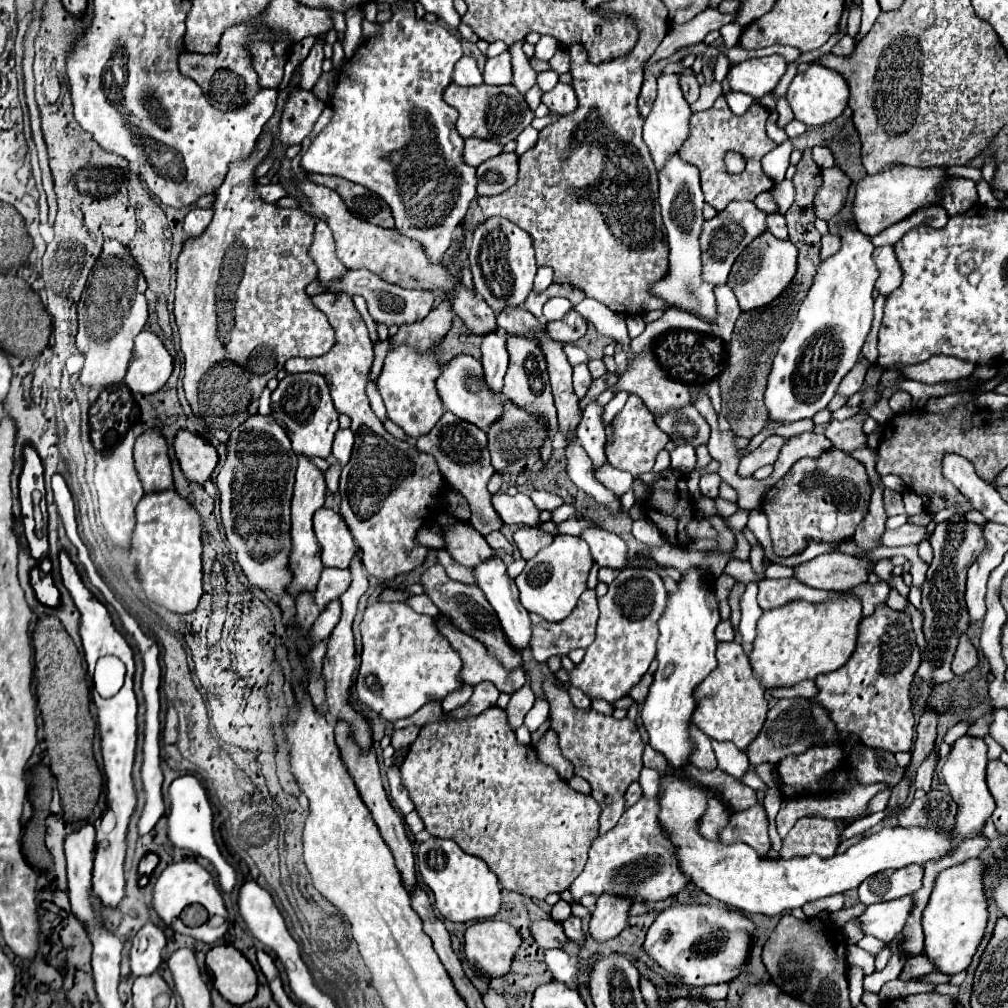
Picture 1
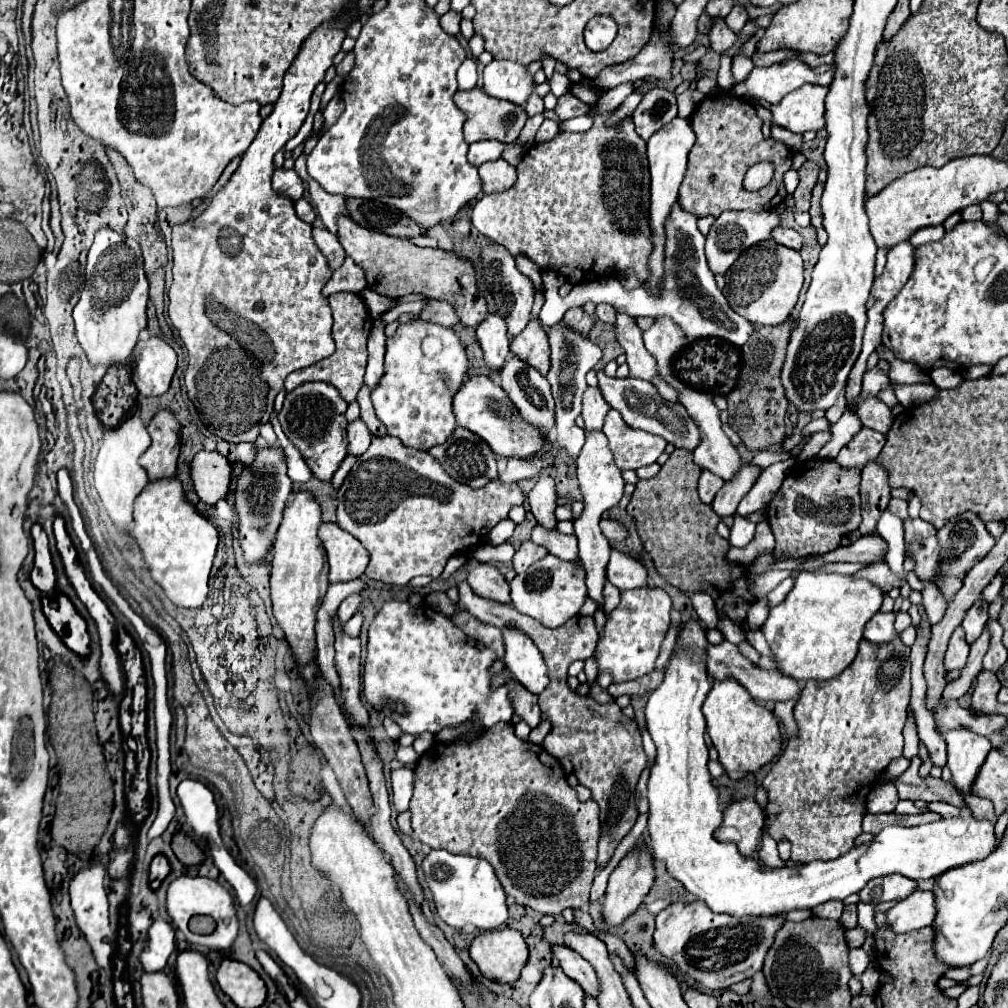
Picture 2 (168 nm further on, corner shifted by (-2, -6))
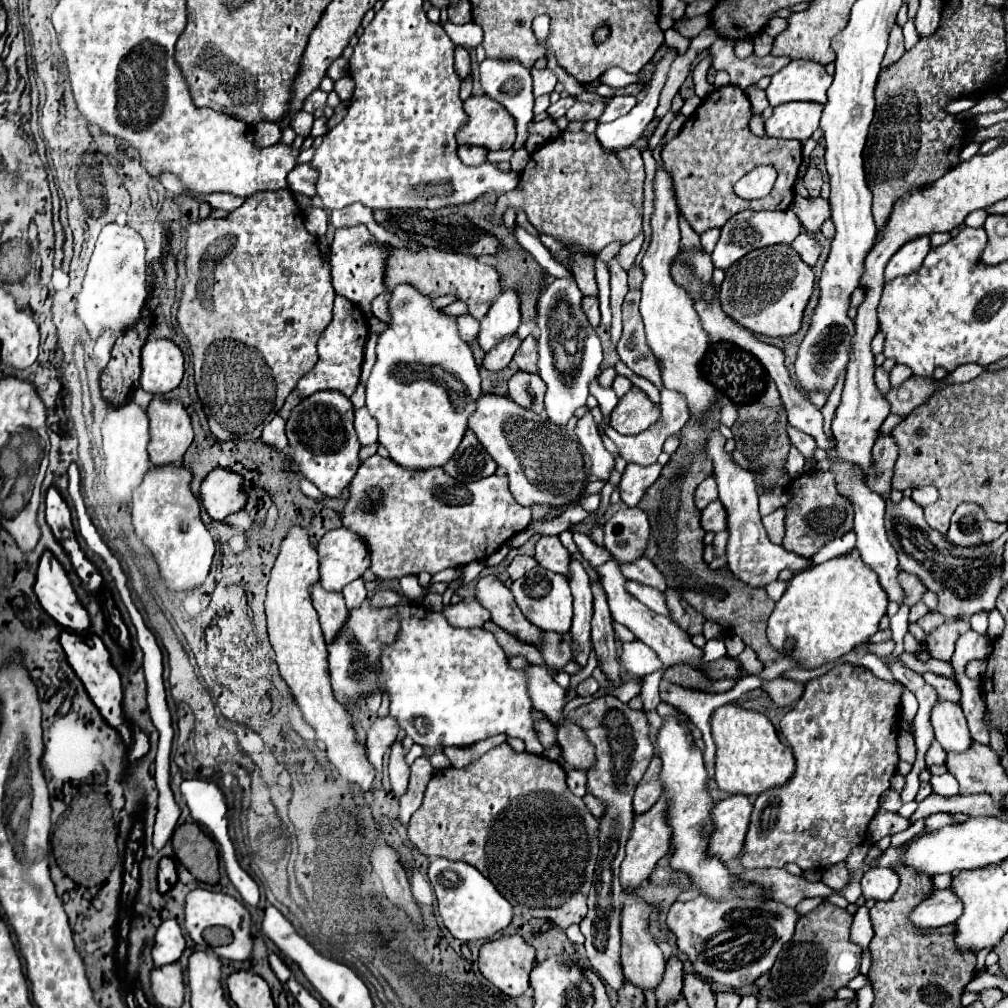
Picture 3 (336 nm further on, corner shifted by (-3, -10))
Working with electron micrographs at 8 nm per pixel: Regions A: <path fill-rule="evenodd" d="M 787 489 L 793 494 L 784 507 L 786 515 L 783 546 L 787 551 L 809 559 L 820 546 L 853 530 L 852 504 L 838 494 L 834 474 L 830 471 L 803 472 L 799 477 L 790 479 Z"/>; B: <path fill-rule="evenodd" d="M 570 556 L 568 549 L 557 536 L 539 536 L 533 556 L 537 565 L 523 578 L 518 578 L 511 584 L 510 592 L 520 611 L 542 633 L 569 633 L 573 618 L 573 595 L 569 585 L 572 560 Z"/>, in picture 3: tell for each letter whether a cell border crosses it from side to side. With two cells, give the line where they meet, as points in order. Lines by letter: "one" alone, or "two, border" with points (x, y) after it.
A: one
B: two, border (537, 565), (539, 564), (550, 571), (562, 574), (568, 580)

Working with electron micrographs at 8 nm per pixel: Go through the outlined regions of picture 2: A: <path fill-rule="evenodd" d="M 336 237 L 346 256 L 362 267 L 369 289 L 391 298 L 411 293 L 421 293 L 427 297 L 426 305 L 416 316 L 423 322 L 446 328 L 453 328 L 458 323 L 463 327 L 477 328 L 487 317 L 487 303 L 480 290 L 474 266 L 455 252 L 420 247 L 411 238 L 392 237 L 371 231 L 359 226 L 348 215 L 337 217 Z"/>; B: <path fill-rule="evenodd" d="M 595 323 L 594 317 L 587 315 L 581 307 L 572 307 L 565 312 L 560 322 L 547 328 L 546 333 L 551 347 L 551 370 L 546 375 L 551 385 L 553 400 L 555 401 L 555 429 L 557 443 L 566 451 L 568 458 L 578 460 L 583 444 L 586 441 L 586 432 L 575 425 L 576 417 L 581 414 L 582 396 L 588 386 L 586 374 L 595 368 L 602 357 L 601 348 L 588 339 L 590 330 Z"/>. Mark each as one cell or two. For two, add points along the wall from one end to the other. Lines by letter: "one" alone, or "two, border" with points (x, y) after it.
A: two, border (427, 298), (437, 298), (448, 302), (455, 309), (459, 322)
B: two, border (560, 321), (572, 330), (587, 337)

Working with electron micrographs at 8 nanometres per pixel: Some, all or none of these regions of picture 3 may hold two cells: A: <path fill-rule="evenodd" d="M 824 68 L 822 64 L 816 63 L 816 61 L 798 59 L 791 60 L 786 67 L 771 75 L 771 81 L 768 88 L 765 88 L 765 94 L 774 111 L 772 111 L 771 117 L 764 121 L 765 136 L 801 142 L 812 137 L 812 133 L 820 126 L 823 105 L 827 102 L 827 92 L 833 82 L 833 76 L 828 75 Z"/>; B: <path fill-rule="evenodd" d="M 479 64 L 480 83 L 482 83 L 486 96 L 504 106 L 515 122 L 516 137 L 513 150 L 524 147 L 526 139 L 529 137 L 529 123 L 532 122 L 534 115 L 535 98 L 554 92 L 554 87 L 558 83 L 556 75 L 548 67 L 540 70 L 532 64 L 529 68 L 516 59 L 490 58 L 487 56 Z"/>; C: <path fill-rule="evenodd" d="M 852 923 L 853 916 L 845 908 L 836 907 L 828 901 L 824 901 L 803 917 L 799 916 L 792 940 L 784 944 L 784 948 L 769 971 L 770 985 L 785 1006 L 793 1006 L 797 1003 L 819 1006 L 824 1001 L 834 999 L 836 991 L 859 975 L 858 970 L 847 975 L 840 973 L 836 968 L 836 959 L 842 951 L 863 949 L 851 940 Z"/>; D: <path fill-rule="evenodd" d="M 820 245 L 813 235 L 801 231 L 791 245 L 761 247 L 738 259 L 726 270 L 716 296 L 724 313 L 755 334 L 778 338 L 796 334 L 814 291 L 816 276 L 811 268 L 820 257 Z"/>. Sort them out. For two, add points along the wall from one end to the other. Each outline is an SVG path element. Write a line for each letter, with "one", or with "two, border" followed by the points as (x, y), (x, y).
A: two, border (822, 106), (819, 103), (810, 101), (789, 101), (774, 108)
B: two, border (530, 68), (532, 83), (534, 98)
C: one
D: two, border (791, 245), (800, 257), (811, 267)

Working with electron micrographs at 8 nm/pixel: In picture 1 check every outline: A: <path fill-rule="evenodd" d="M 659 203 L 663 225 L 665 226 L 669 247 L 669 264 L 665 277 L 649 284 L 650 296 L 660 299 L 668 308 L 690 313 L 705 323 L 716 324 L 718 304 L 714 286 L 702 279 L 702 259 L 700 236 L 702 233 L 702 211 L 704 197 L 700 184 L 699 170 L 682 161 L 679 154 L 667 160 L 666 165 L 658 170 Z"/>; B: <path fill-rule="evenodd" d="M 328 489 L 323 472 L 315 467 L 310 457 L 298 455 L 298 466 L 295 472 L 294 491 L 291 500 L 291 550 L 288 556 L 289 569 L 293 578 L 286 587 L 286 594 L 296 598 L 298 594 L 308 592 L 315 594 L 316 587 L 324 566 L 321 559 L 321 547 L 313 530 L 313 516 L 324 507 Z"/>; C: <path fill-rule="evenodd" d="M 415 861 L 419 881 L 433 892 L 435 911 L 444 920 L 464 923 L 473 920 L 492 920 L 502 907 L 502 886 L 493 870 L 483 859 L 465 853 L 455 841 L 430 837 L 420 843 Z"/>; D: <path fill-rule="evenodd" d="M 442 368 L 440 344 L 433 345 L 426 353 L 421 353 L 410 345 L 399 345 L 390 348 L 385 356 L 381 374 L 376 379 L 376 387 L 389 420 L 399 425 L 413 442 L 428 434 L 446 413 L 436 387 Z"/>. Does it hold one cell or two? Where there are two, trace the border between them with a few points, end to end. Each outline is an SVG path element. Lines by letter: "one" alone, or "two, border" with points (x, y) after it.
A: one
B: one
C: one
D: one

